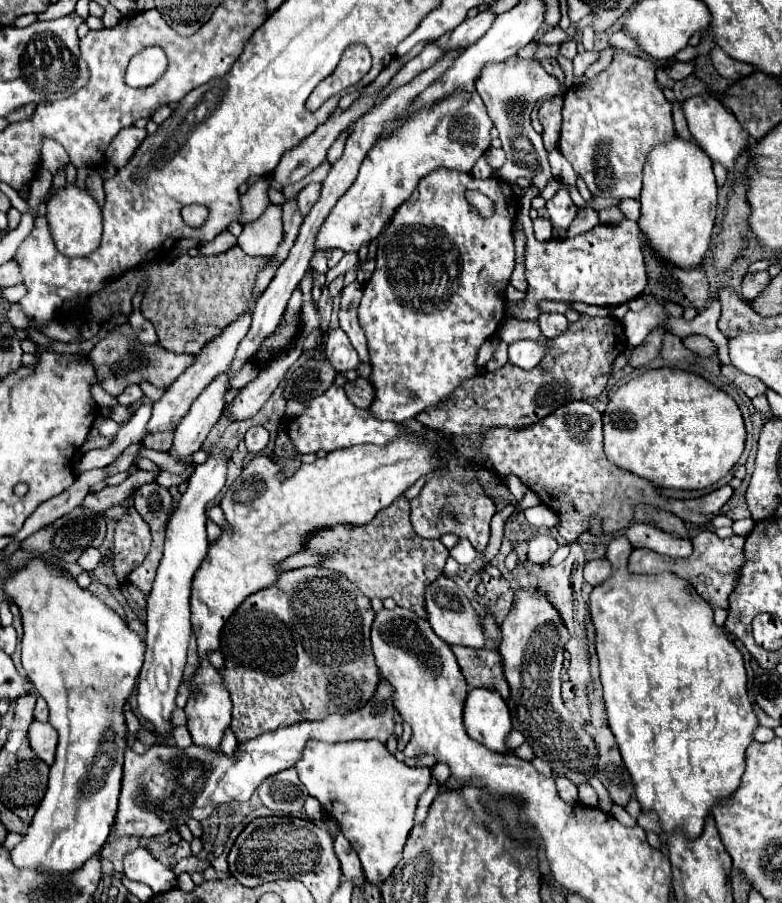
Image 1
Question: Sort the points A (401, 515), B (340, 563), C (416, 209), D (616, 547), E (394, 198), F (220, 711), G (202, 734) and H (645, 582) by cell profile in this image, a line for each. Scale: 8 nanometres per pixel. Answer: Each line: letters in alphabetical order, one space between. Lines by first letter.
A B
C
D H
E
F G

